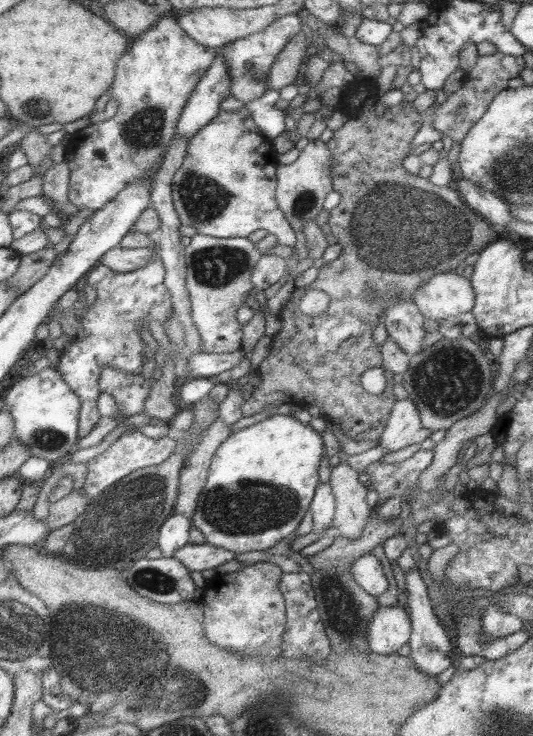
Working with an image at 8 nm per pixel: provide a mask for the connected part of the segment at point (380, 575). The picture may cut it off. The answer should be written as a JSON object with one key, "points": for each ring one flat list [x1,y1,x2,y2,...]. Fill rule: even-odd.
{"points":[[364,554,352,562,352,579,367,595,378,597,389,588,381,562,370,554]]}

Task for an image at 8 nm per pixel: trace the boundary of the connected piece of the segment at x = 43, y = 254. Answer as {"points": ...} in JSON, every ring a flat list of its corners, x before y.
{"points":[[43,247,22,255,17,271,8,278,8,285,16,290,16,296,25,292,47,273,57,254,59,253,53,247]]}

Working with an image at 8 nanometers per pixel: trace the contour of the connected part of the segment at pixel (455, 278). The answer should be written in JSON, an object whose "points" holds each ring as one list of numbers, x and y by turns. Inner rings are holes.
{"points":[[453,271,438,272,414,290,411,300,425,318,438,321,460,312,470,312,474,292,463,275]]}

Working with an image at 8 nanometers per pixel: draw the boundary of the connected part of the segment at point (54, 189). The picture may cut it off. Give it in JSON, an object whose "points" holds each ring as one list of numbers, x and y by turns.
{"points":[[65,162,47,164,43,171,42,196,55,203,61,203,65,214,71,214,71,218,79,210,68,201,68,180,69,172]]}

